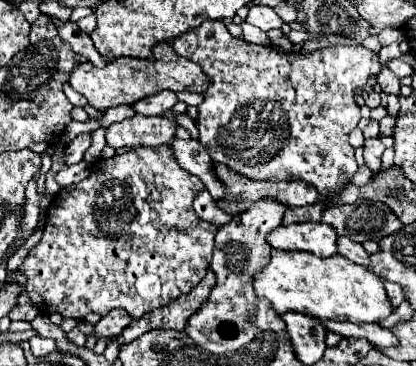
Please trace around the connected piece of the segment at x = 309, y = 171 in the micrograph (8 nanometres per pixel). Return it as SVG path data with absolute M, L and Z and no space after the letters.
M203 21L203 25L199 25L199 29L193 29L191 33L183 33L183 37L177 37L171 47L195 61L201 65L201 69L207 73L207 77L211 79L211 85L205 93L205 101L199 105L199 117L197 117L197 127L199 127L199 141L203 143L205 149L209 149L209 155L213 157L215 163L225 163L227 167L235 169L237 173L243 173L245 177L251 177L251 179L259 179L259 181L291 181L291 179L303 179L311 185L315 185L319 189L321 195L335 195L339 193L339 189L349 181L351 173L355 173L357 169L357 161L355 161L355 149L349 145L347 141L347 135L357 127L359 119L361 119L361 113L359 113L359 107L353 99L355 95L355 89L364 86L367 83L367 79L371 75L375 75L381 65L379 65L379 57L377 53L361 47L361 45L351 45L351 47L327 47L327 49L321 49L321 51L313 51L313 53L285 53L285 51L279 51L275 47L263 47L263 45L253 45L253 43L247 43L245 39L237 39L233 37L227 27L223 25L223 21Z

